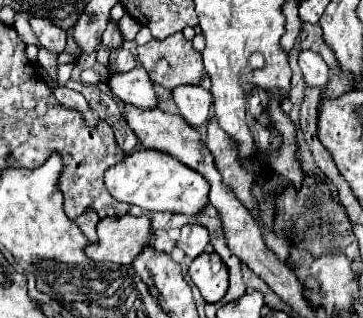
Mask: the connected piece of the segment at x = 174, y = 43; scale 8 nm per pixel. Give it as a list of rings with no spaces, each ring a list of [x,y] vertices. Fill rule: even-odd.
[[[175,32],[171,36],[167,36],[165,40],[149,40],[143,46],[137,46],[137,60],[141,62],[141,66],[147,70],[149,78],[165,88],[175,88],[179,84],[197,84],[203,86],[205,90],[211,88],[211,80],[203,68],[203,60],[201,60],[201,52],[197,52],[193,48],[193,44],[189,40],[185,40],[185,36],[181,32]]]

